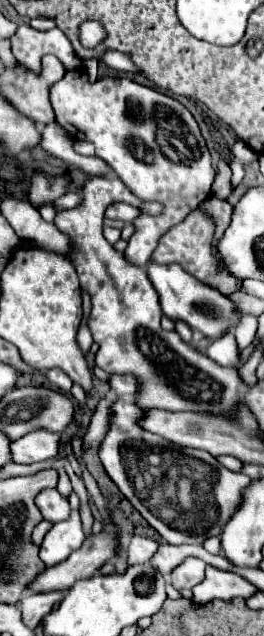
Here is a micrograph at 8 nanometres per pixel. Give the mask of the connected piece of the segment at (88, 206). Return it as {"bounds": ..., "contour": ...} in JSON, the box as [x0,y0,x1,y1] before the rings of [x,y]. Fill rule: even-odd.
{"bounds":[54,176,248,416],"contour":[[[92,176],[92,178],[88,178],[88,180],[84,182],[80,194],[82,194],[82,202],[80,202],[74,210],[62,210],[62,212],[58,212],[56,218],[54,218],[54,226],[56,226],[62,234],[66,234],[66,236],[70,238],[70,252],[64,254],[64,256],[68,256],[68,260],[74,262],[74,268],[76,268],[78,278],[80,278],[80,286],[82,286],[84,292],[88,292],[88,296],[90,296],[90,300],[92,300],[92,308],[90,308],[90,316],[88,316],[88,322],[86,322],[86,324],[88,324],[88,328],[90,328],[90,332],[92,332],[94,342],[100,346],[100,350],[98,350],[98,354],[96,354],[96,364],[98,364],[104,372],[108,372],[108,374],[132,374],[132,376],[138,380],[136,404],[138,404],[138,406],[144,406],[144,410],[148,410],[148,408],[164,408],[164,410],[208,412],[208,414],[222,414],[222,416],[230,416],[232,412],[236,412],[238,406],[242,404],[242,396],[244,396],[244,392],[246,392],[246,388],[248,388],[246,382],[240,378],[238,370],[234,370],[234,368],[224,368],[224,366],[212,362],[212,360],[206,358],[202,352],[196,352],[190,344],[184,344],[176,332],[166,332],[166,330],[162,330],[162,326],[160,326],[162,312],[156,310],[156,308],[160,308],[160,300],[158,300],[158,294],[156,294],[154,286],[152,286],[152,284],[148,282],[148,278],[146,278],[148,274],[146,274],[144,270],[140,270],[140,266],[132,266],[132,262],[124,262],[124,252],[118,252],[118,250],[102,236],[104,210],[106,210],[112,202],[128,202],[128,204],[132,204],[132,206],[140,206],[140,200],[130,194],[130,190],[120,182],[120,178],[114,178],[114,176],[108,176],[108,178],[106,178],[106,176]]]}

